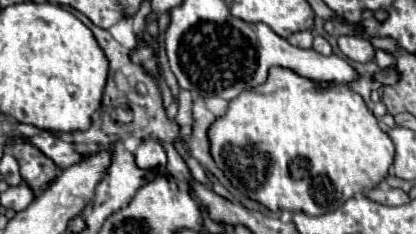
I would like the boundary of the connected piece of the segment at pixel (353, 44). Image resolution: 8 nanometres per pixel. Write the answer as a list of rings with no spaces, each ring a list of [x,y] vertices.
[[[340,35],[338,37],[338,47],[348,59],[358,61],[358,63],[372,61],[374,53],[376,53],[370,41],[362,39],[362,37],[356,37],[356,35]]]

